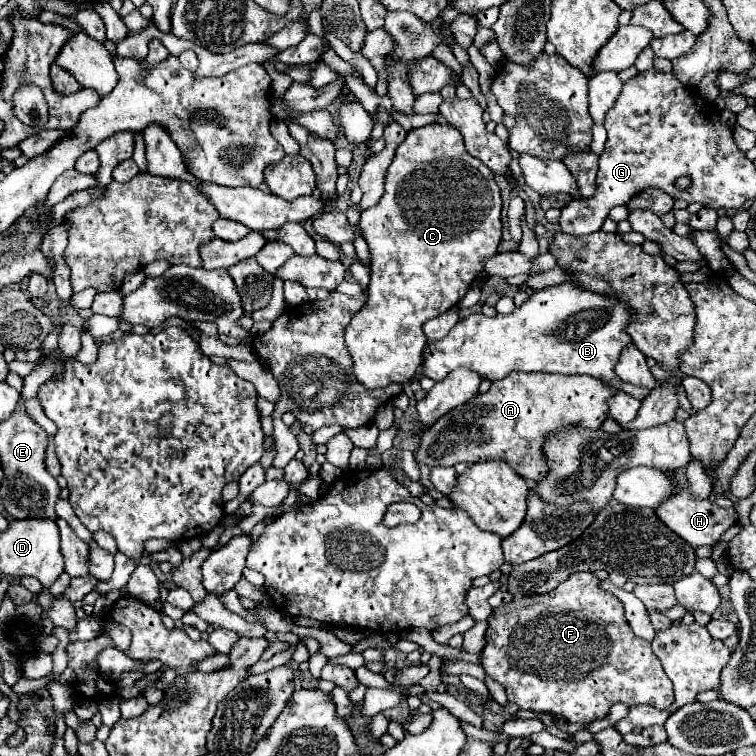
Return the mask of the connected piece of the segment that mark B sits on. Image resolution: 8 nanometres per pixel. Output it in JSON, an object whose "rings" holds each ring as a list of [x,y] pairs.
{"rings":[[[565,282],[535,292],[521,308],[515,308],[515,312],[507,316],[497,314],[495,318],[487,318],[483,314],[471,314],[459,320],[443,340],[427,344],[423,352],[423,374],[435,382],[459,366],[475,370],[489,380],[505,378],[515,370],[587,374],[643,400],[651,390],[629,386],[615,374],[623,348],[633,344],[633,338],[627,334],[631,314],[631,304],[621,298]]]}

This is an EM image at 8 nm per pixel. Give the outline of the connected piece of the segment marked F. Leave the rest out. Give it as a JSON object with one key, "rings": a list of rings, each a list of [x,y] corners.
{"rings":[[[593,572],[571,574],[549,594],[511,600],[495,608],[487,624],[481,666],[489,678],[505,688],[509,702],[517,704],[521,710],[549,710],[565,716],[573,724],[605,718],[615,702],[627,706],[655,704],[661,710],[673,704],[671,680],[651,652],[651,644],[633,634],[623,604],[613,594],[599,588],[599,580]]]}

